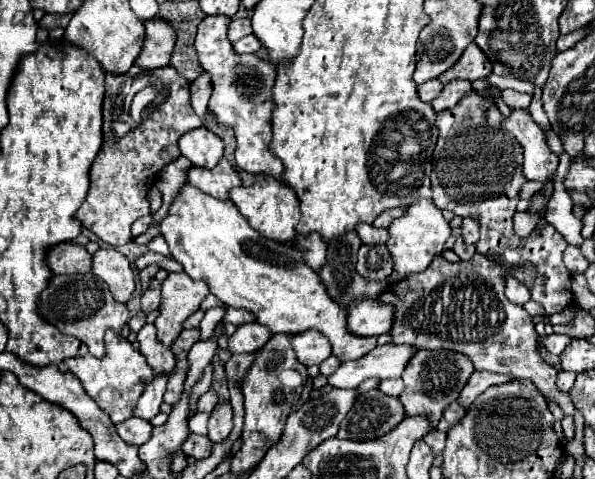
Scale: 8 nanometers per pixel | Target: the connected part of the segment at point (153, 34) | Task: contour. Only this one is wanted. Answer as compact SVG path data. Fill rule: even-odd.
M152 17L146 21L146 41L144 49L138 57L138 65L142 69L166 67L172 55L172 47L176 43L176 31L170 21L162 17Z

